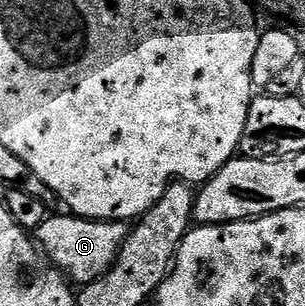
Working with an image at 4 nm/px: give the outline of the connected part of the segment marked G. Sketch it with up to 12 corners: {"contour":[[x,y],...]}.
{"contour":[[61,211],[35,230],[44,256],[74,286],[112,268],[124,221]]}

